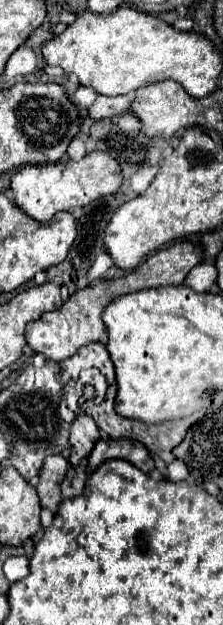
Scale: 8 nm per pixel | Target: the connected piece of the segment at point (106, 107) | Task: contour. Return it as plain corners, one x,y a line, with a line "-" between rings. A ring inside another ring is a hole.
98,95
96,101
88,109
88,117
94,119
94,121
114,117
114,115
120,115
120,113
128,111
130,103
132,103
132,95
118,95
118,97

